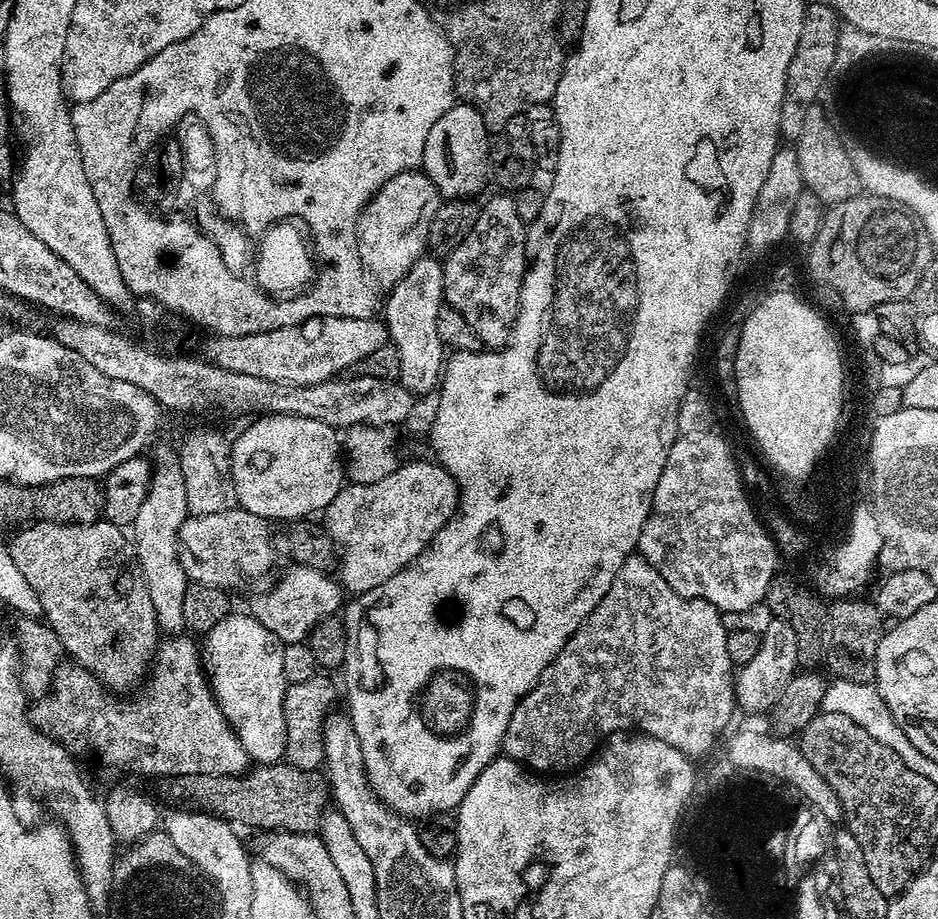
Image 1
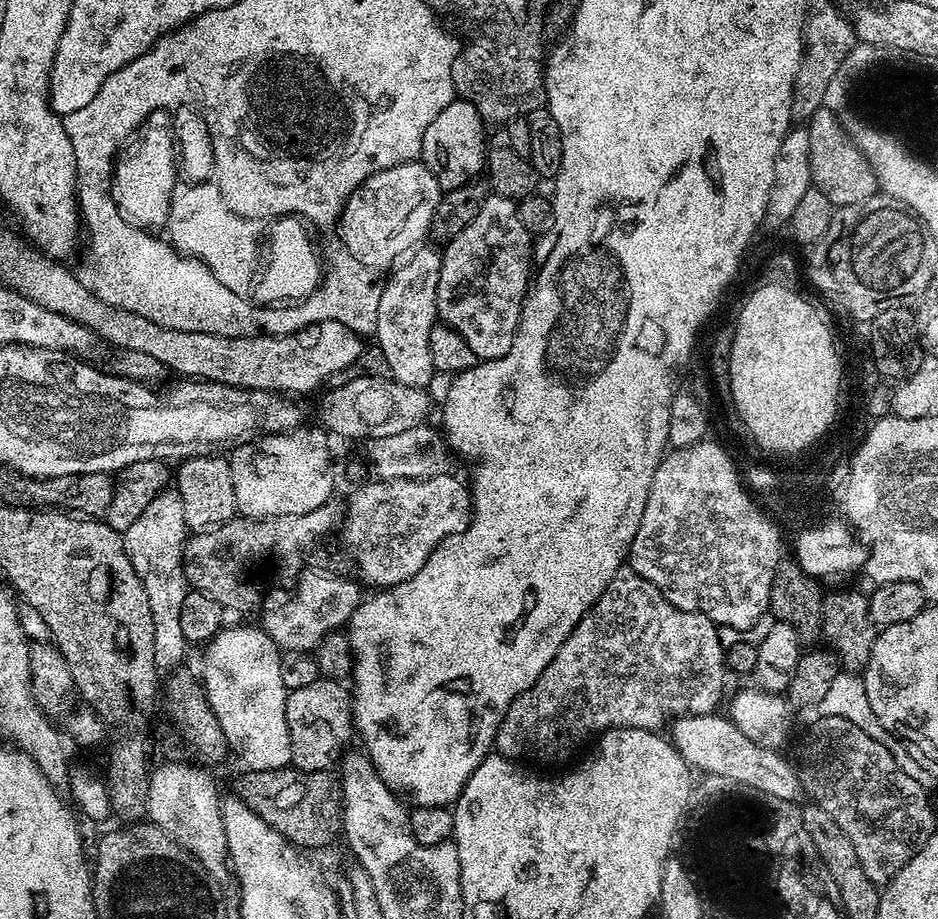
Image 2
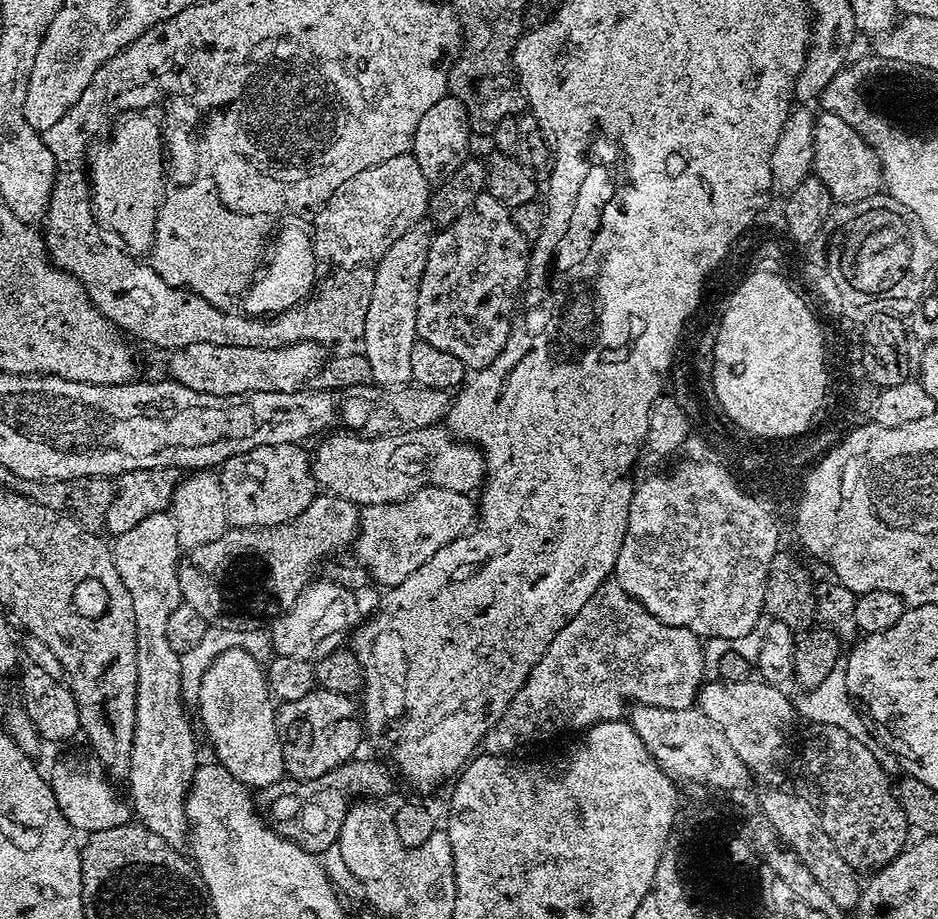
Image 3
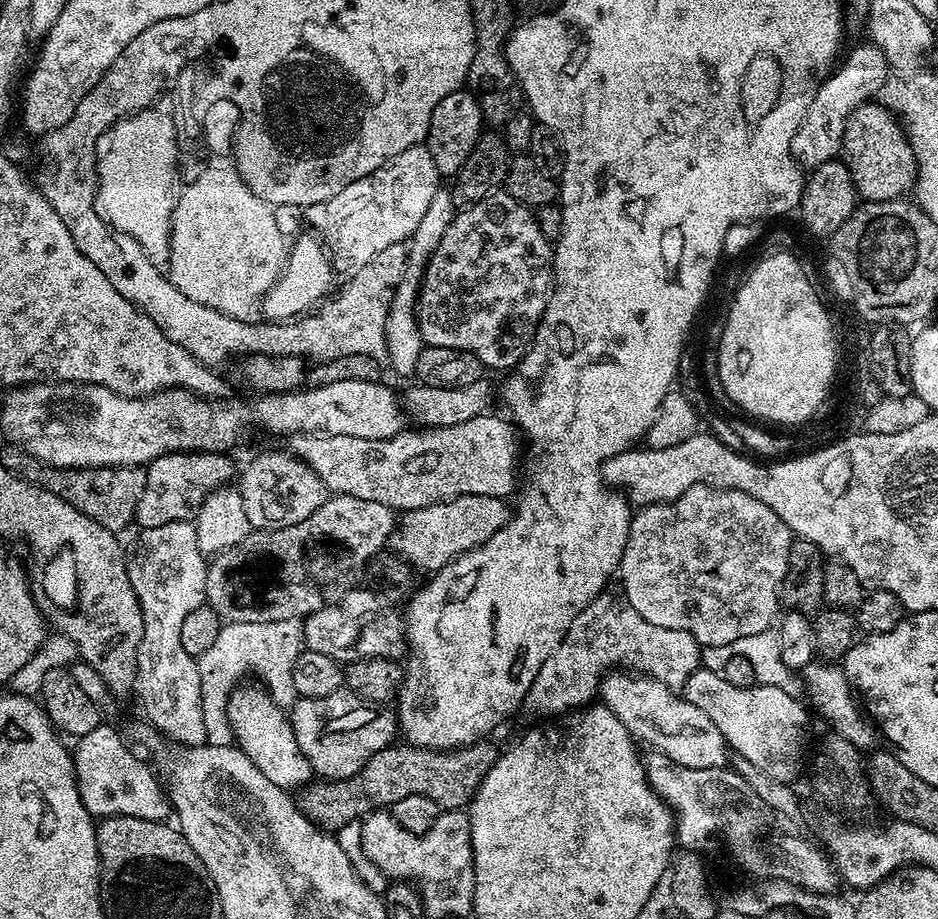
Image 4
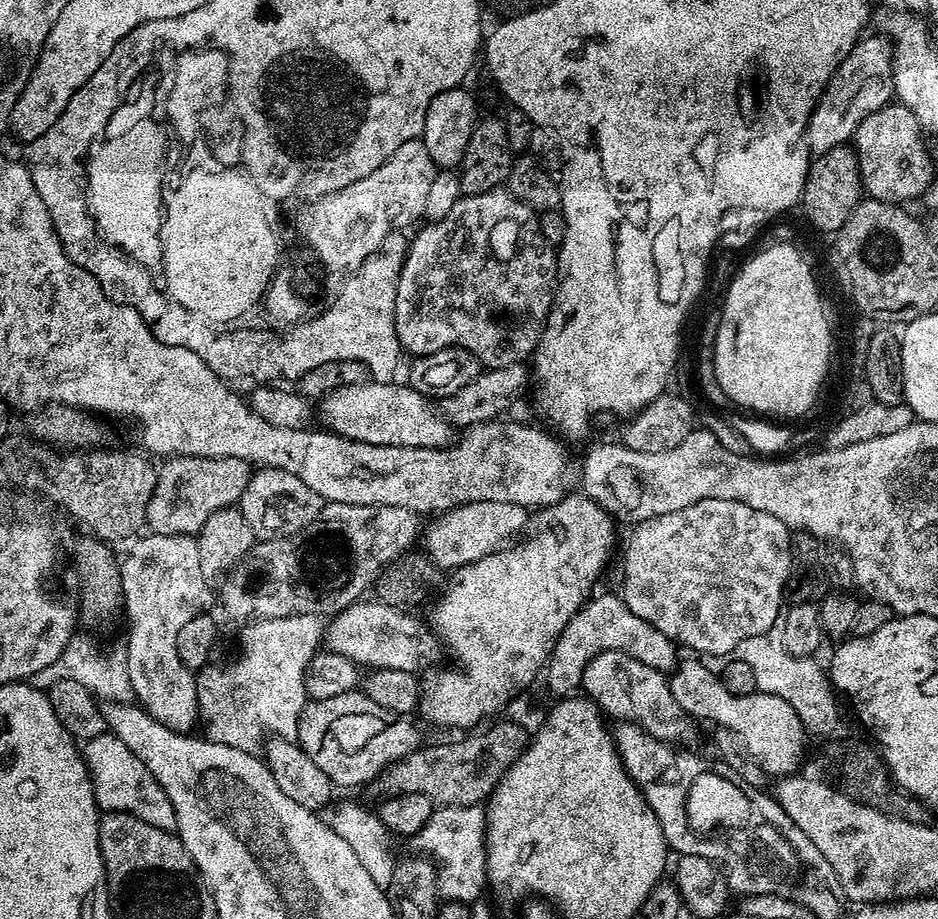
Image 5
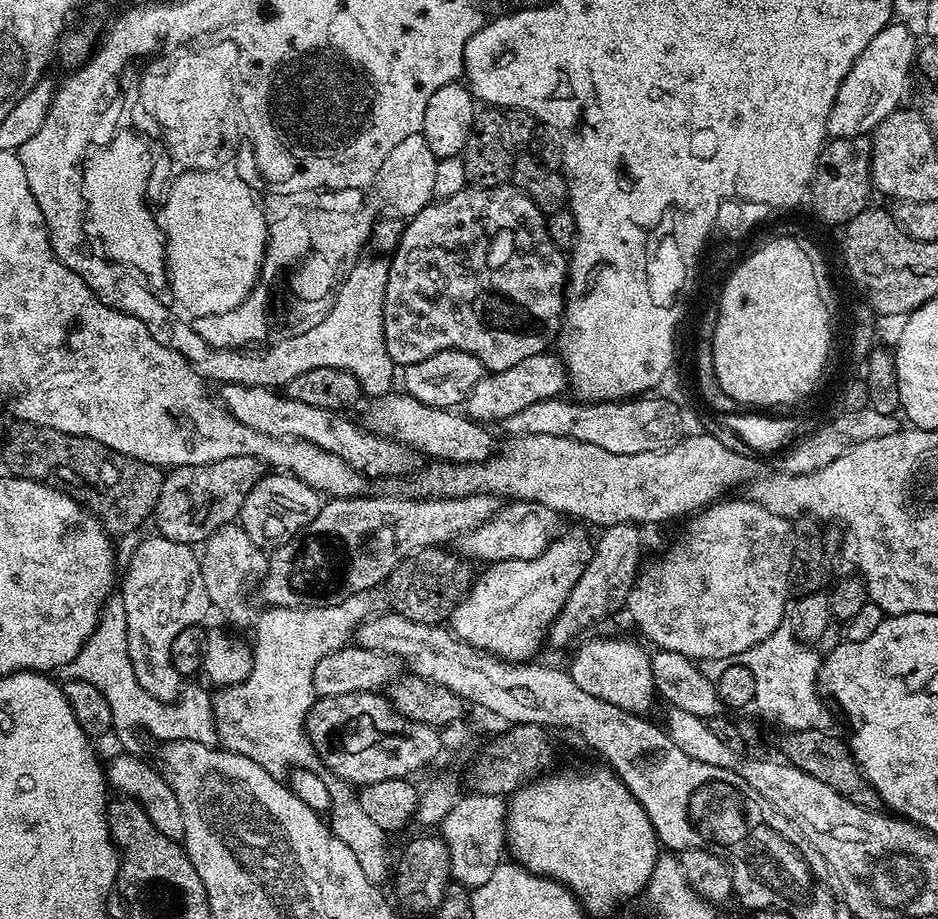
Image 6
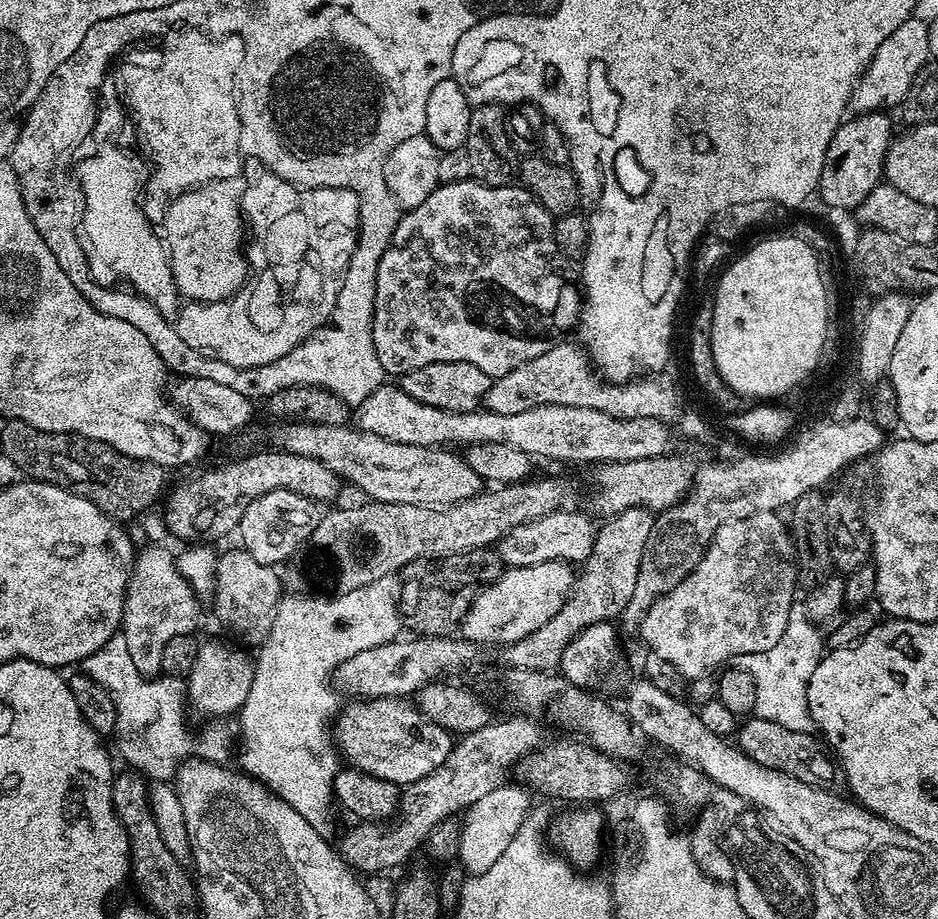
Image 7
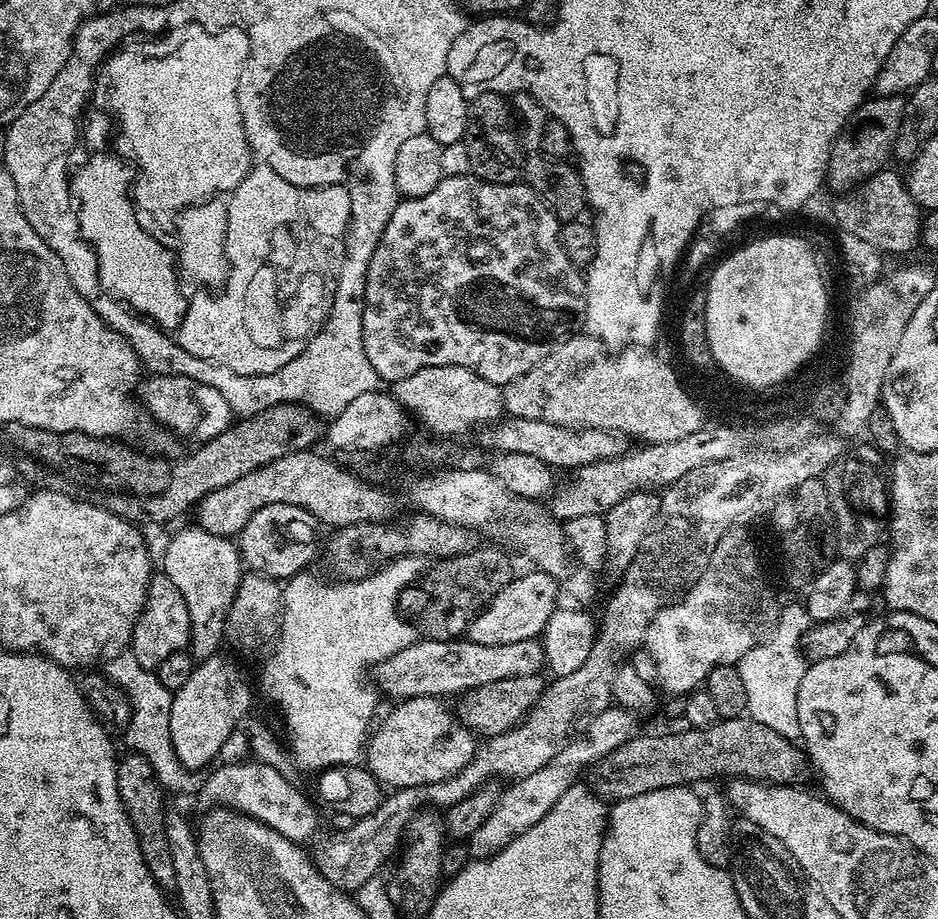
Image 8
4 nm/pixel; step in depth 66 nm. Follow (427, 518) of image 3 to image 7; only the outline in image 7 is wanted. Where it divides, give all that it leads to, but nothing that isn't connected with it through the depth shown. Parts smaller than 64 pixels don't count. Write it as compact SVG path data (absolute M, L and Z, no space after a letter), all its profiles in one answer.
M581 510L552 512L548 516L539 516L522 522L511 528L498 541L494 550L506 566L520 566L525 562L542 560L563 560L565 562L583 562L590 554L596 538L597 525Z

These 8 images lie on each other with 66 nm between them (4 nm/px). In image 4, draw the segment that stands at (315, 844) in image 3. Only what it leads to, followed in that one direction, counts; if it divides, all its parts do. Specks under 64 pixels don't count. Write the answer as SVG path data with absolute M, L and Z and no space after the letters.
M487 739L476 741L475 744L451 750L429 750L427 748L414 748L407 742L393 743L390 748L383 748L374 754L358 771L344 780L329 780L327 782L312 782L307 785L298 796L301 812L320 830L336 830L344 828L351 820L359 821L370 812L391 809L392 805L402 802L402 798L410 798L410 794L422 794L430 798L444 810L460 810L471 801L476 788L482 778L494 766L498 757L498 749L488 744Z

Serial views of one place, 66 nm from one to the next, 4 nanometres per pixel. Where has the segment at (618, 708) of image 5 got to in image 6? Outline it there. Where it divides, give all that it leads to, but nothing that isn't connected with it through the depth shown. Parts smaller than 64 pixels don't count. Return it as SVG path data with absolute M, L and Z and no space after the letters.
M592 640L582 645L572 656L570 674L586 694L594 694L594 698L602 698L602 702L610 702L627 712L647 713L652 700L657 699L649 649L632 640Z

